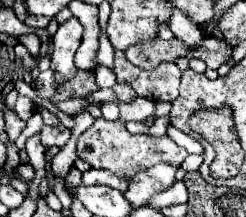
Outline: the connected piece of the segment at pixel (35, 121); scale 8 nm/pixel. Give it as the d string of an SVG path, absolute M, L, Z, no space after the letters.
M36 109L36 111L32 113L32 117L28 119L28 123L26 123L26 129L22 131L22 135L16 139L16 145L18 145L18 149L24 149L24 141L26 141L30 135L34 135L34 133L40 133L40 129L42 129L42 113Z

